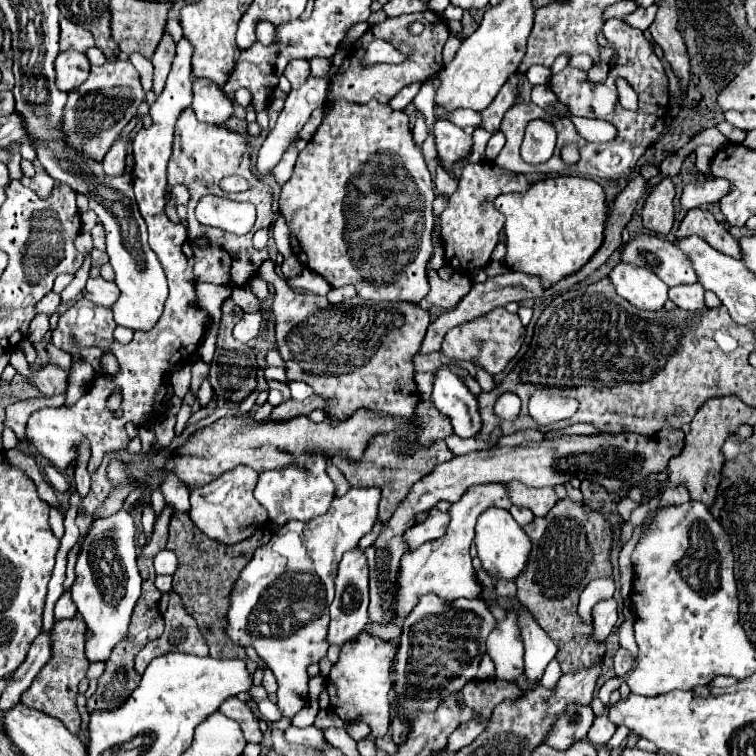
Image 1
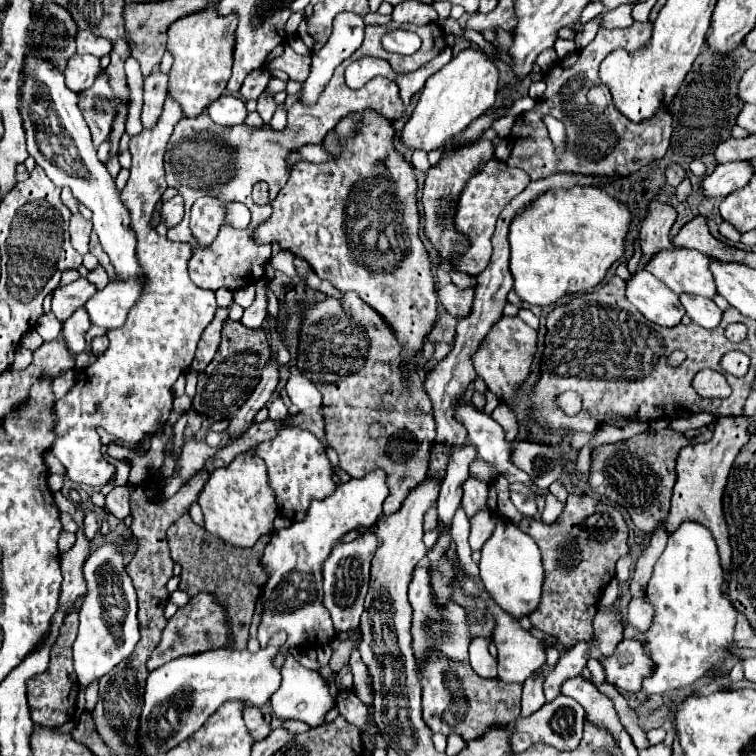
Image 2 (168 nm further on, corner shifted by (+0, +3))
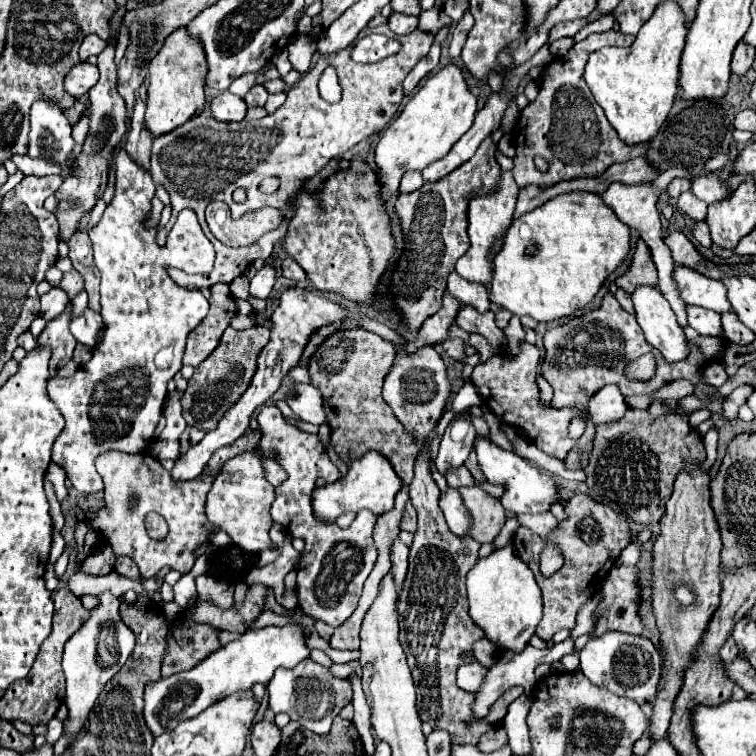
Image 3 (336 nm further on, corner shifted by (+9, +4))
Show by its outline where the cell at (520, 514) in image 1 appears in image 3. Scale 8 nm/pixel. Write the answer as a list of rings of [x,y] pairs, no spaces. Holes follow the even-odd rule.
[[[477,438],[475,450],[477,450],[479,466],[481,466],[487,482],[505,484],[505,494],[501,498],[503,508],[507,508],[515,514],[539,514],[539,512],[547,512],[551,508],[551,504],[561,500],[557,482],[549,474],[541,472],[539,468],[535,468],[533,464],[523,460],[521,456],[503,450],[501,446],[489,442],[487,438]]]

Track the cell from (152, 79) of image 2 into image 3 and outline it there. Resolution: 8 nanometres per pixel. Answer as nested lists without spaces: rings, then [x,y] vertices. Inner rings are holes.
[[[137,98],[137,104],[135,104],[133,116],[131,116],[131,132],[127,134],[125,150],[135,164],[149,170],[149,154],[151,154],[153,140],[149,140],[149,132],[145,132],[143,116],[145,116],[145,102],[141,102]]]

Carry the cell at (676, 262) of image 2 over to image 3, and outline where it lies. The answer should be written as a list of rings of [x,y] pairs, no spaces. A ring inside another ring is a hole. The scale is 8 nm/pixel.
[[[677,266],[677,286],[681,288],[681,298],[687,304],[703,306],[719,314],[733,312],[727,300],[727,288],[717,280],[709,280],[699,272],[689,272],[689,268]]]

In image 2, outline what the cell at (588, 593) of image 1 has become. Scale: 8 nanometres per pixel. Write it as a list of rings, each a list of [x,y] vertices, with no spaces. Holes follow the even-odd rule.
[[[628,555],[618,561],[618,565],[616,565],[616,575],[614,575],[618,583],[624,583],[624,581],[630,577],[630,567],[632,567],[632,559],[630,559]]]

